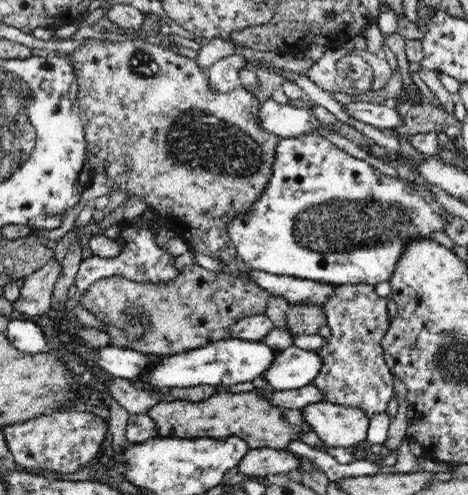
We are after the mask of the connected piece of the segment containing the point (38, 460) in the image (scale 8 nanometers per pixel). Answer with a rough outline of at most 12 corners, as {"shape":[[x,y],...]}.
{"shape":[[93,410],[3,426],[25,470],[86,472],[108,426]]}

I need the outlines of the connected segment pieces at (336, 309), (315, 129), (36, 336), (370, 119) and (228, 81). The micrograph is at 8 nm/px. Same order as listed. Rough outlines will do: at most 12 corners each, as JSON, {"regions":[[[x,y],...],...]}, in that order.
{"regions":[[[339,285],[310,382],[368,422],[394,399],[388,300]],[[260,104],[260,129],[277,138],[320,135],[339,130],[308,109]],[[25,317],[4,335],[24,354],[47,353],[42,329]],[[356,101],[346,107],[356,120],[379,129],[405,123],[403,110]],[[234,53],[207,71],[212,93],[227,93],[240,84],[245,58]]]}

